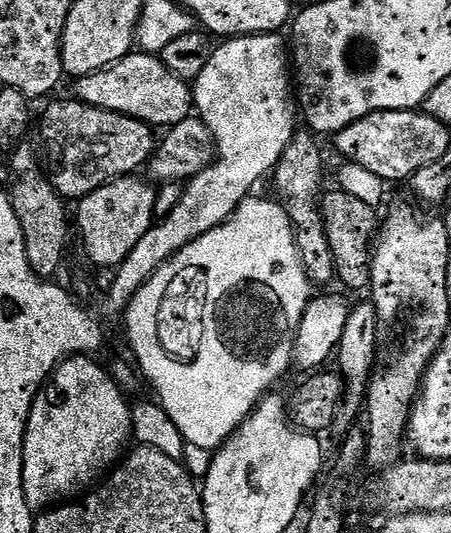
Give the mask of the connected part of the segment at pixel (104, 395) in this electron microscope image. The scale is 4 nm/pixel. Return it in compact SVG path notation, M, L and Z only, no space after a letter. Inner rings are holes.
M83 354L61 361L34 399L22 443L22 489L31 513L41 514L89 493L119 463L122 447L131 443L132 408L126 405L127 393L94 360L97 359Z

